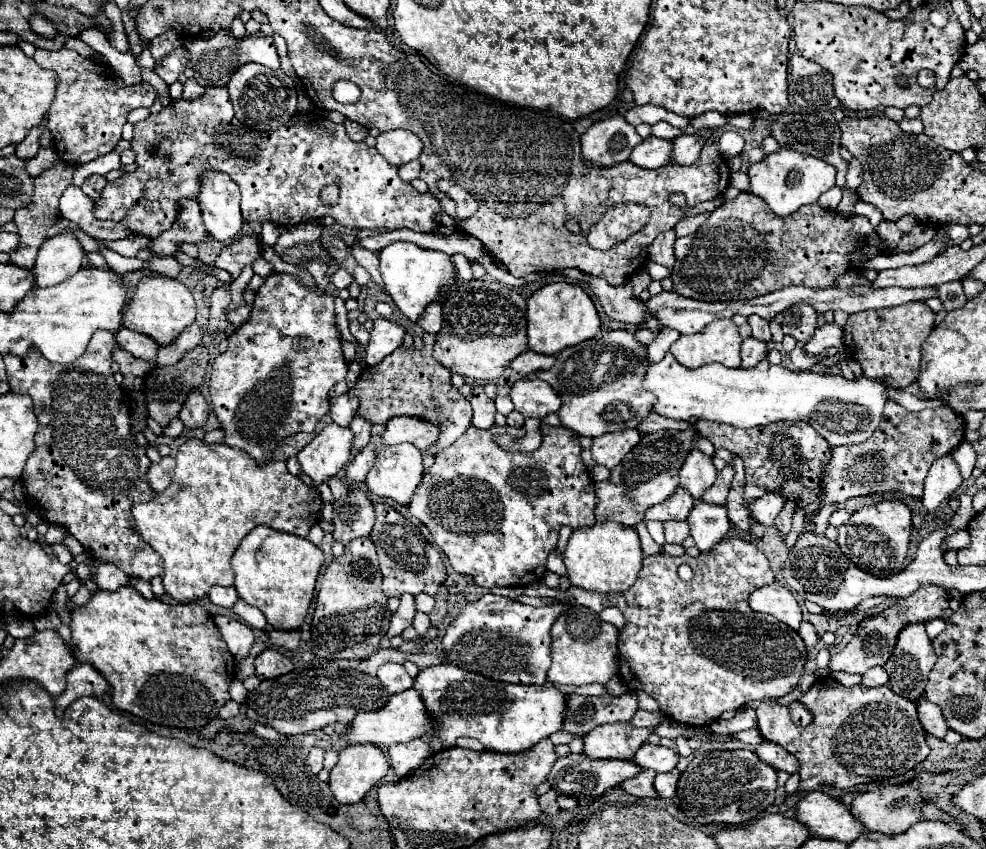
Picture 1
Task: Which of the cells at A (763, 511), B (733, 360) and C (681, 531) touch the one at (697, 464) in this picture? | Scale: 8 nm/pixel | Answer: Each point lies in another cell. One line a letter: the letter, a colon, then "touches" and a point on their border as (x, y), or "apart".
A: apart
B: apart
C: apart

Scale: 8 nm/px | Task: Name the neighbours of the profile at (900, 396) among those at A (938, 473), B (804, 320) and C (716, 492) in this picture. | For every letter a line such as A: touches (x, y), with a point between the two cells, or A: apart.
A: apart
B: apart
C: apart

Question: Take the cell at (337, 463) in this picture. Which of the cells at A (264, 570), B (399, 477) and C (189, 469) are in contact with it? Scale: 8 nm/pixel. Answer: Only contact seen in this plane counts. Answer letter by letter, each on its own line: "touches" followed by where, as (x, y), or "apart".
A: apart
B: apart
C: touches (305, 444)

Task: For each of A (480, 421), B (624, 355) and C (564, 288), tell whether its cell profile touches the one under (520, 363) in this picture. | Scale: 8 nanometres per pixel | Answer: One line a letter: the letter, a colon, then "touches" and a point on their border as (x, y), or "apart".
A: apart
B: touches (549, 368)
C: touches (540, 353)

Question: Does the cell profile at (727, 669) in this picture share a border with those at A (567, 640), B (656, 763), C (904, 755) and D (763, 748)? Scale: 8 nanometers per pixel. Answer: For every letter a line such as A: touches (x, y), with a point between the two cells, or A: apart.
A: touches (618, 651)
B: apart
C: touches (764, 701)
D: apart

